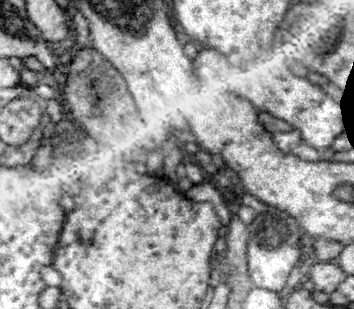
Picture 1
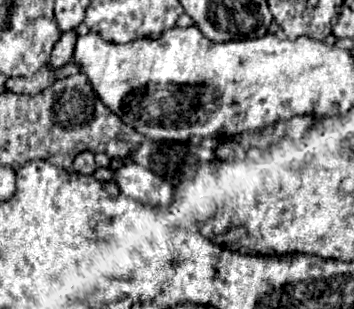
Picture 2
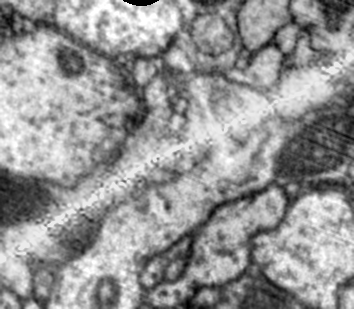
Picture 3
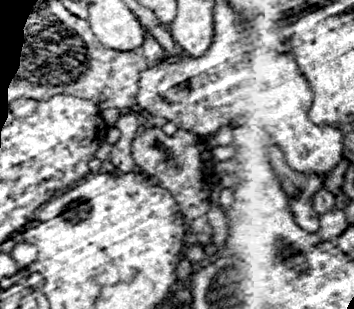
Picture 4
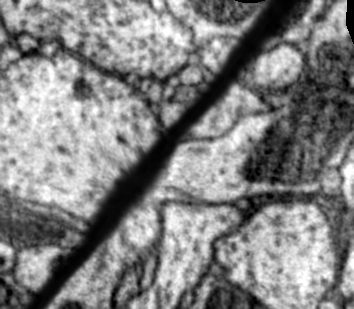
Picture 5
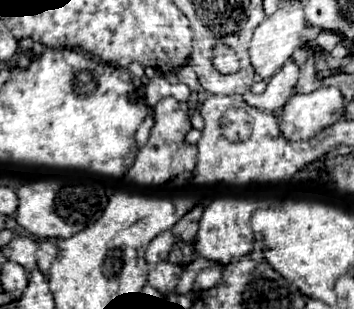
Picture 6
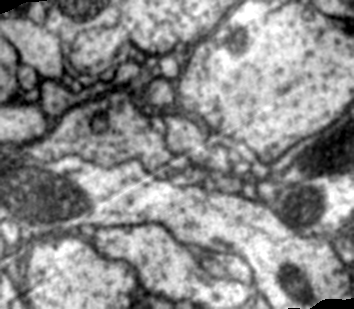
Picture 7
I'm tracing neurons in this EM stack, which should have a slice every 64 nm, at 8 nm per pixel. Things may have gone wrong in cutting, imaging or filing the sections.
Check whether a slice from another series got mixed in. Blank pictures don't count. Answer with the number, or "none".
2

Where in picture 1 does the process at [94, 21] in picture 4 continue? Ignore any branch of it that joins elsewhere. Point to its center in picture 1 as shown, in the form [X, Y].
[0, 70]

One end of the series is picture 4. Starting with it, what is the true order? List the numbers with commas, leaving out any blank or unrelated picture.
4, 6, 3, 7, 5, 1

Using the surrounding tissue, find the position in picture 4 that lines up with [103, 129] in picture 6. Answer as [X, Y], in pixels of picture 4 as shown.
[128, 213]

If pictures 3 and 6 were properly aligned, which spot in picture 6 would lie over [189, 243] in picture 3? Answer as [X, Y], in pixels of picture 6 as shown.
[192, 222]

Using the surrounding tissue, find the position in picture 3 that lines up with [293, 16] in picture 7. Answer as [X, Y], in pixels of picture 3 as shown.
[9, 58]

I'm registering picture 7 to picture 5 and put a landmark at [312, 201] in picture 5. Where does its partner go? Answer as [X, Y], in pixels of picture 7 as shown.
[35, 246]

